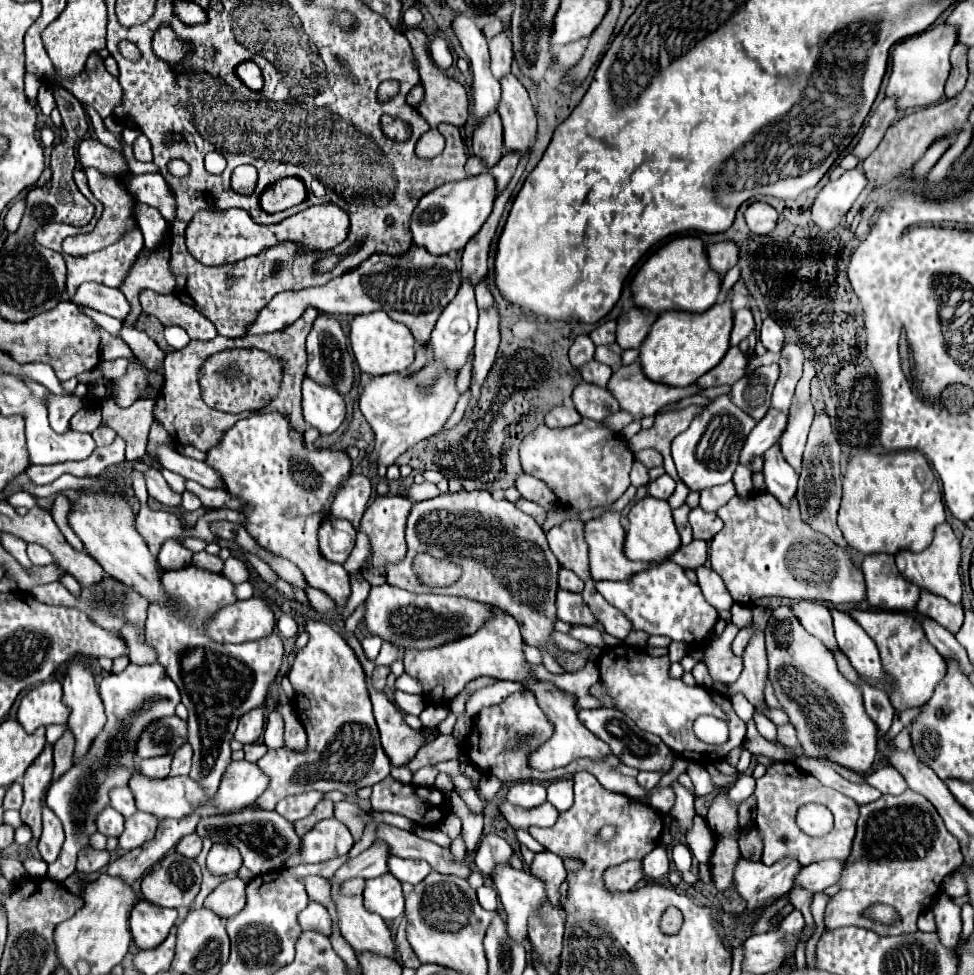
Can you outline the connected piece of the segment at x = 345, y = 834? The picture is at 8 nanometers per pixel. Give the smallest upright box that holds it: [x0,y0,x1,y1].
[285,818,353,868]

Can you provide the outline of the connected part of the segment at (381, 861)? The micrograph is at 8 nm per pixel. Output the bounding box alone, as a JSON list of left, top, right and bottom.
[331,844,387,886]

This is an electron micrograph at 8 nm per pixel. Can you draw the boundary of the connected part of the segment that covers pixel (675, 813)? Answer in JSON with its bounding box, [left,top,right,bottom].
[669,780,695,830]

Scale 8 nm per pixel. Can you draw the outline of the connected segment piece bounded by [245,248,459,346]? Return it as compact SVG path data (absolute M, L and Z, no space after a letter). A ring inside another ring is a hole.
M413 248L403 256L385 256L373 254L367 258L355 272L347 272L347 276L335 278L319 288L307 288L299 292L281 292L277 294L257 316L253 324L247 326L245 336L265 336L271 332L279 332L291 326L307 306L317 308L327 314L367 314L371 310L385 308L391 318L403 322L417 344L425 346L431 340L431 332L443 312L443 308L455 298L459 288L459 272L453 256L431 256L423 252L423 248Z

